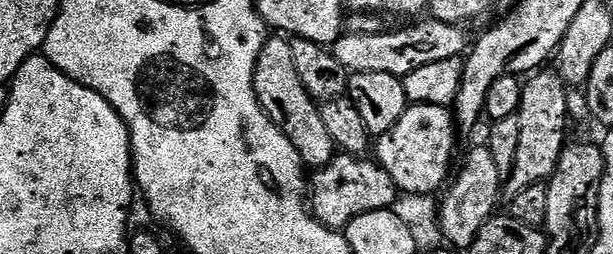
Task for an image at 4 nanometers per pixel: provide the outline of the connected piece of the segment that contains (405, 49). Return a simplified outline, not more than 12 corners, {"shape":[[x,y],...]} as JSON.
{"shape":[[427,19],[348,34],[332,52],[351,74],[404,78],[462,57],[466,29]]}

